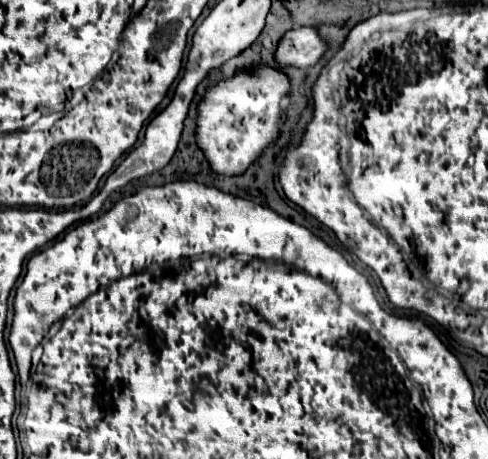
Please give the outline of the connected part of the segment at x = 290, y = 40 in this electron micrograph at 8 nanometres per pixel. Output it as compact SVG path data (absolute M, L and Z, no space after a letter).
M302 26L292 28L282 36L274 52L274 60L280 70L284 68L306 70L322 58L324 50L326 42L318 36L318 32L310 26Z

